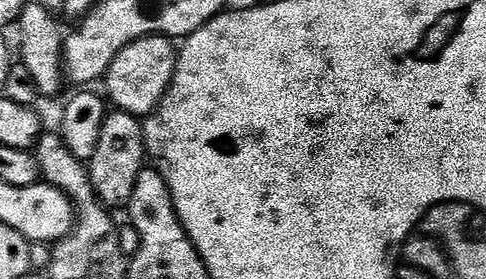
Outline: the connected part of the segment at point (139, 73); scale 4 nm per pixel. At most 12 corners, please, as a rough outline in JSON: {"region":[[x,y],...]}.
{"region":[[146,36],[105,74],[117,111],[145,118],[170,89],[179,49]]}

